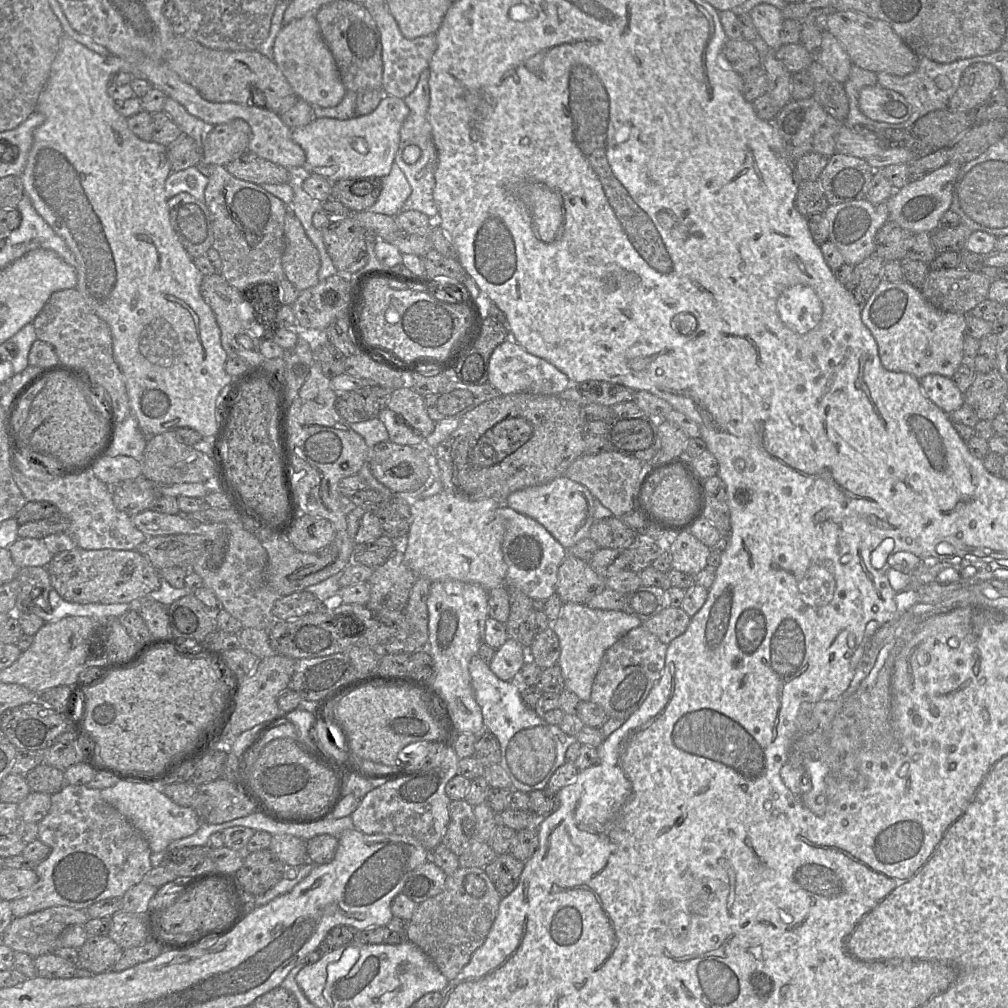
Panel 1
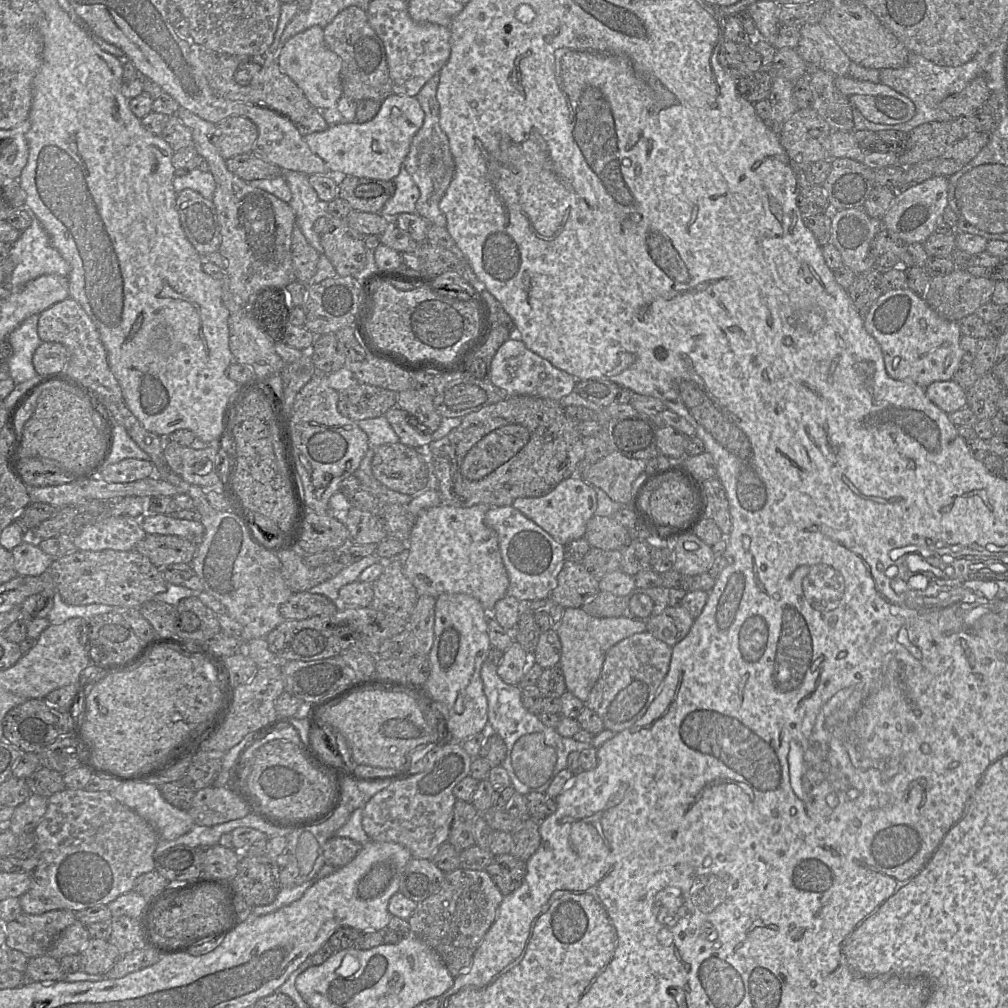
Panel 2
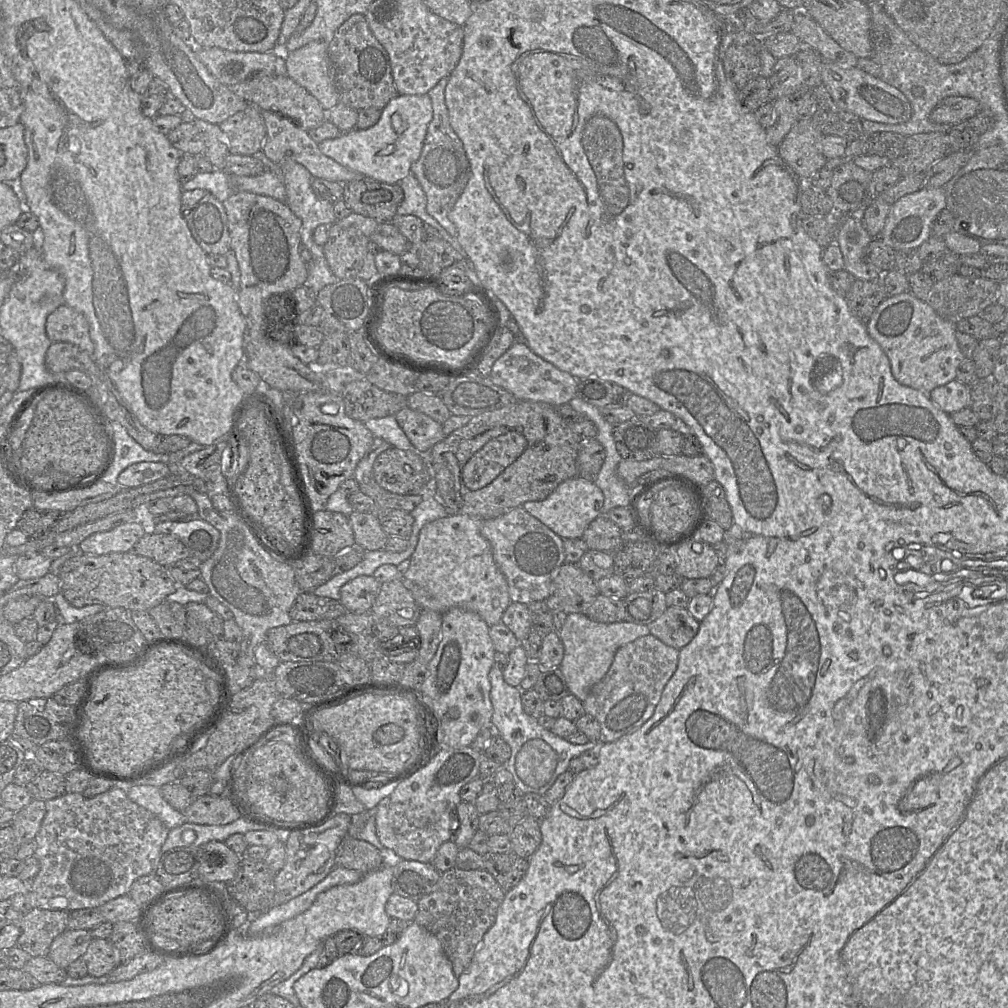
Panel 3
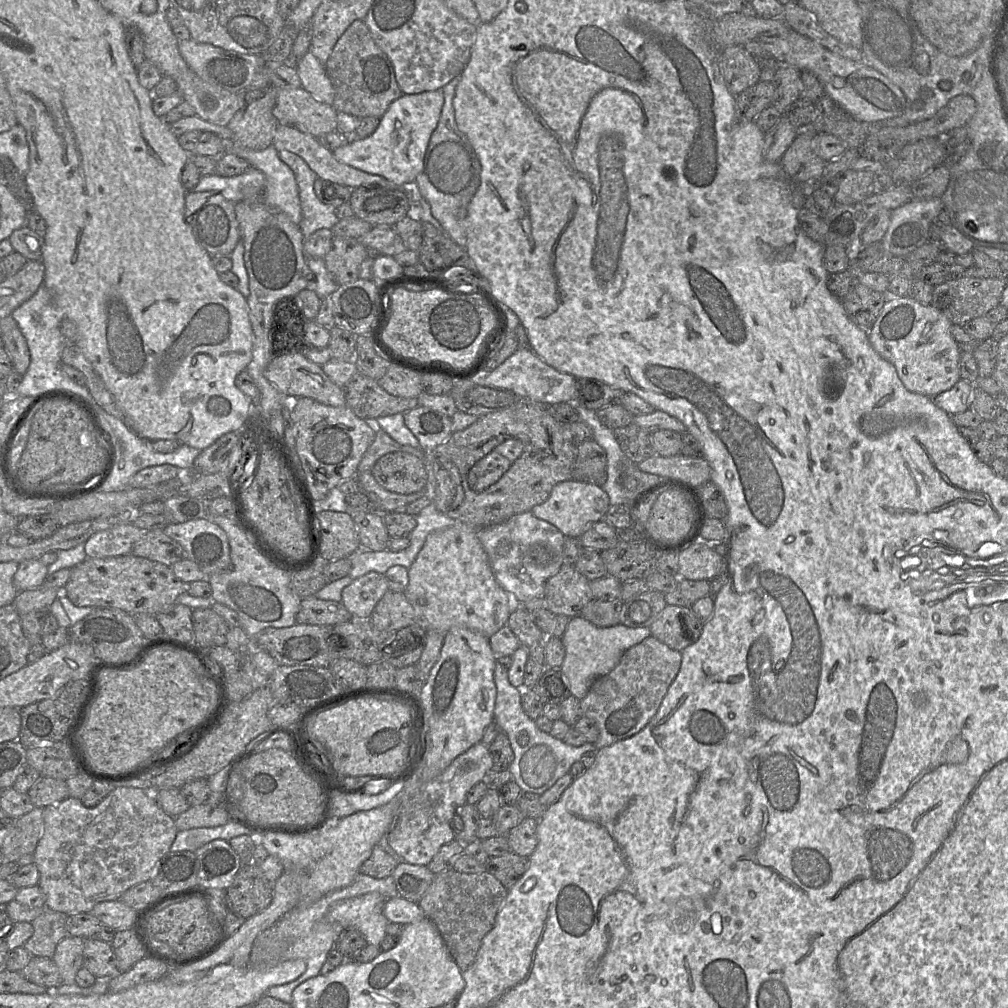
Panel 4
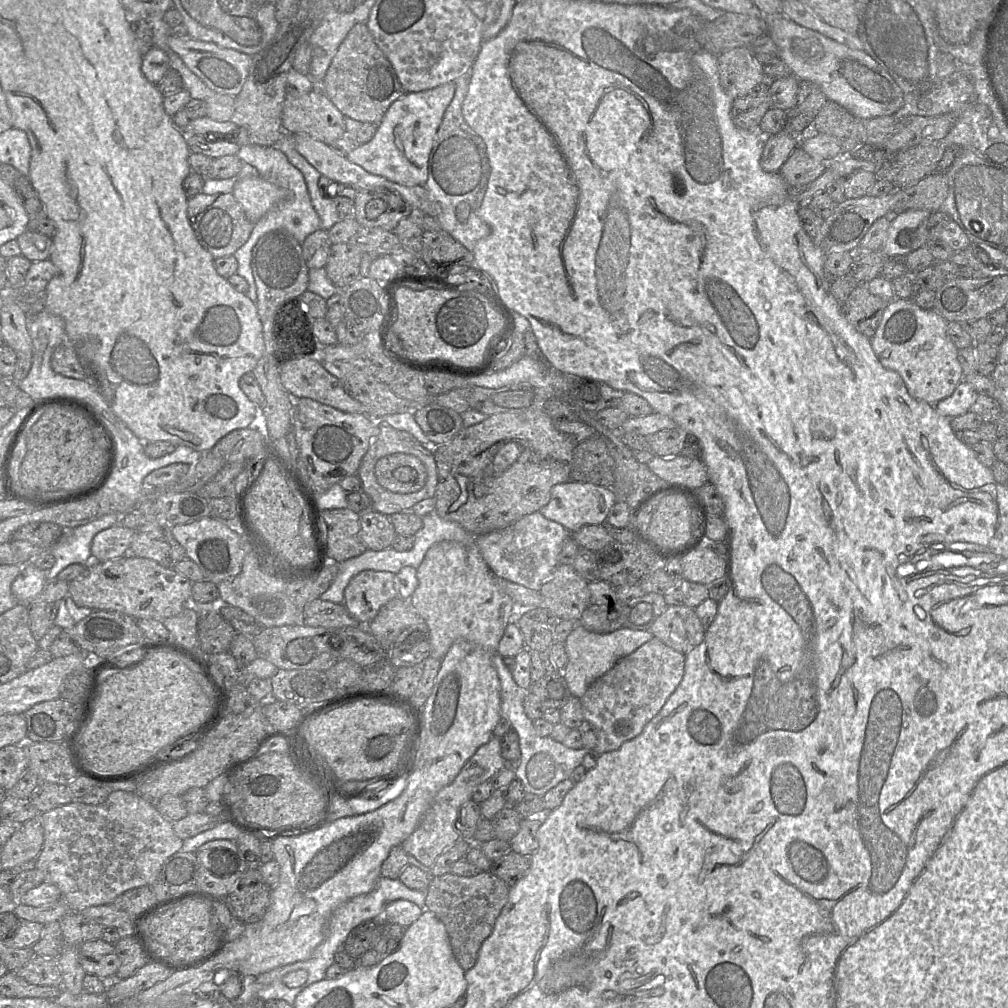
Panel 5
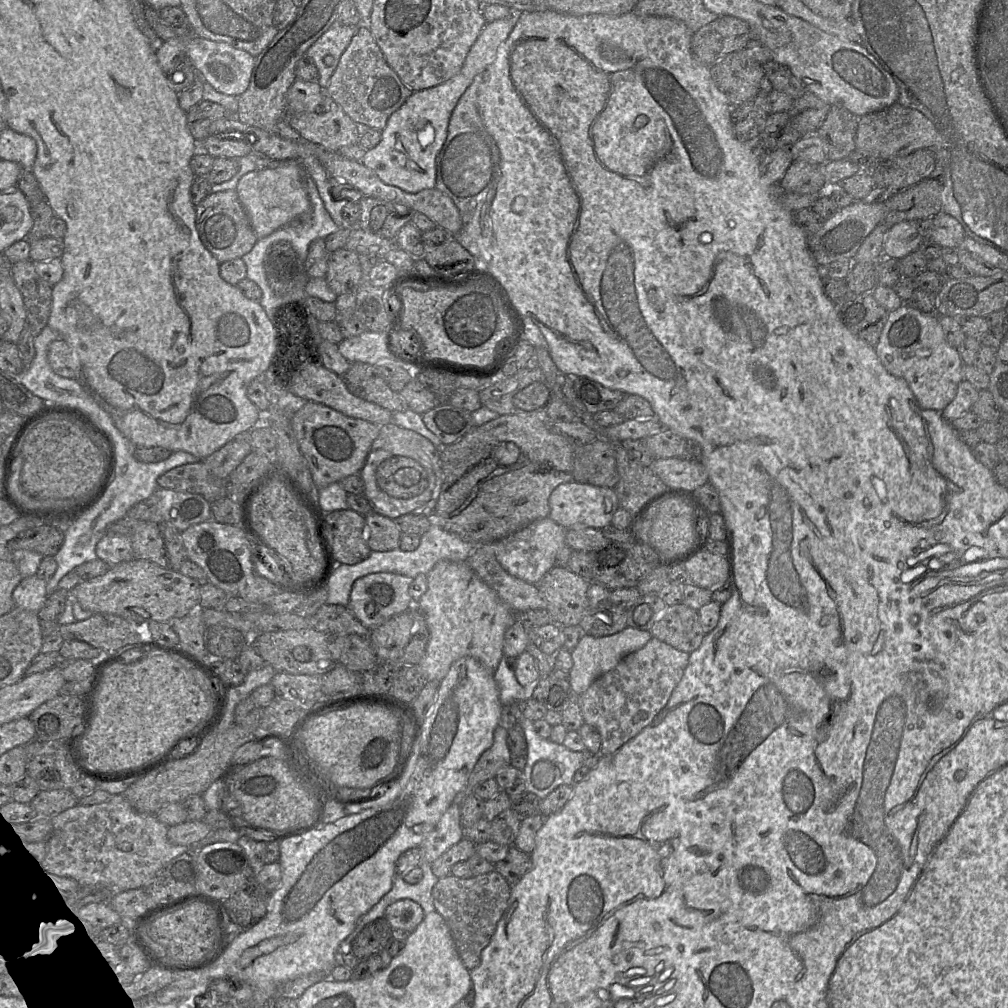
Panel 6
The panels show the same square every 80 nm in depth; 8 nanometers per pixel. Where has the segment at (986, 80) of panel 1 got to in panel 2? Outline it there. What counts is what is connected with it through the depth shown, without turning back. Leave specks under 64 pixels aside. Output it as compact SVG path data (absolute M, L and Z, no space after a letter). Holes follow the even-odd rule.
M976 77L962 91L946 97L941 102L941 108L952 118L966 117L980 108L990 96L986 80Z

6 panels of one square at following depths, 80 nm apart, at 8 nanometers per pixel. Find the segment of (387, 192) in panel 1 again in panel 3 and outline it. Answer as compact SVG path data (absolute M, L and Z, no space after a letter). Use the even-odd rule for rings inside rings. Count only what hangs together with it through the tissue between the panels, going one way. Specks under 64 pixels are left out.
M412 173L398 182L403 190L404 198L397 208L398 215L414 215L423 223L434 227L440 237L449 242L449 233L426 211L426 196L419 182Z

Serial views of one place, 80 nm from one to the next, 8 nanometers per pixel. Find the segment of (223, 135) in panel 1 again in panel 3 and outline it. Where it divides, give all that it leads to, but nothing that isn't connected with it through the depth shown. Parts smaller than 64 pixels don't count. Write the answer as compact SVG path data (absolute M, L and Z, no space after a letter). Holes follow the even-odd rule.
M255 104L247 107L219 124L229 139L229 154L256 155L260 153L266 137L262 110Z

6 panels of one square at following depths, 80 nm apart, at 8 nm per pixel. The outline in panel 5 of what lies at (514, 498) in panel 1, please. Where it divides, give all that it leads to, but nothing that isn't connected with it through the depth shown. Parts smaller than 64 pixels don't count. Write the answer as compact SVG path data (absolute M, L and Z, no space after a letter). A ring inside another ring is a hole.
M569 480L553 486L548 504L539 512L545 518L561 524L569 532L575 532L586 525L605 525L608 513L616 502L612 488Z

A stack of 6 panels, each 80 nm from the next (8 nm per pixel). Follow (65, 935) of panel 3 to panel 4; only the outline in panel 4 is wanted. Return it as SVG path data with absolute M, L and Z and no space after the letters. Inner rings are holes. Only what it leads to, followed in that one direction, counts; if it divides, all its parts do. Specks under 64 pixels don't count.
M68 935L56 947L52 961L57 965L65 985L76 984L76 974L83 966L85 941Z

